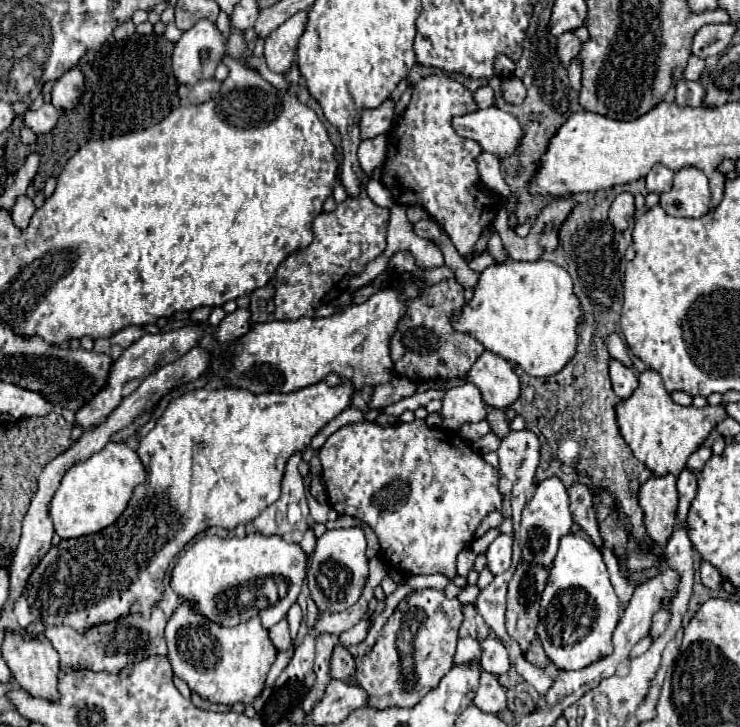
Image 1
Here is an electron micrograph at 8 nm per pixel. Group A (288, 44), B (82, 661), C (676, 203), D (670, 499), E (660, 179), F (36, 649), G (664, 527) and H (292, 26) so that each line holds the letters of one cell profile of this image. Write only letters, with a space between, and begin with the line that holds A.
A H
B
C
D G
E
F

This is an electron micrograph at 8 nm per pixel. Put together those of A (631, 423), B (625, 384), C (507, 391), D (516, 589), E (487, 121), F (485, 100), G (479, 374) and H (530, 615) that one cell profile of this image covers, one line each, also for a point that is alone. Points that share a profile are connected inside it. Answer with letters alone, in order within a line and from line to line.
A
B
C G
D H
E
F

